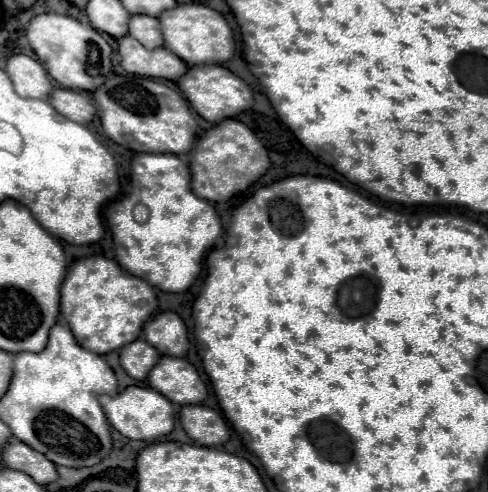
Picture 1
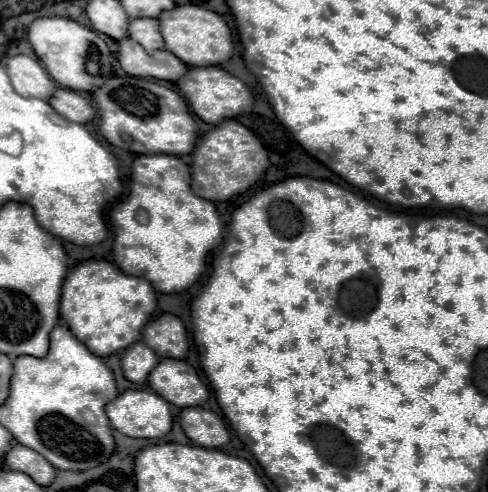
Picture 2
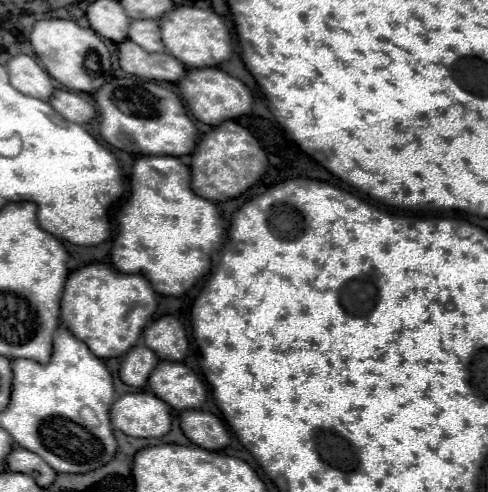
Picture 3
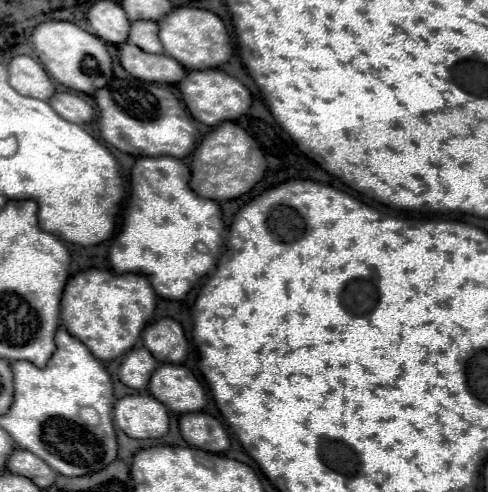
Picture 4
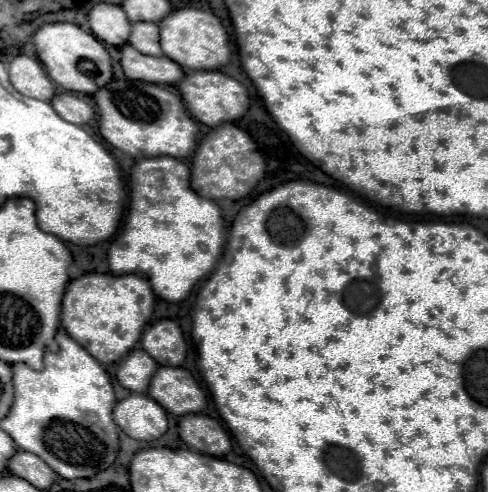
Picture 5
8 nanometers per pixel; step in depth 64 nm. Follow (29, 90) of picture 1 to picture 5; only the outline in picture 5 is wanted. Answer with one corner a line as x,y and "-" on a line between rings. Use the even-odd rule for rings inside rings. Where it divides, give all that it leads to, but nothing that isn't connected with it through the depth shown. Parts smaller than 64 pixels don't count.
20,54
10,62
8,72
10,72
12,86
20,94
30,96
30,98
38,98
38,100
44,100
44,102
52,100
54,84
36,58

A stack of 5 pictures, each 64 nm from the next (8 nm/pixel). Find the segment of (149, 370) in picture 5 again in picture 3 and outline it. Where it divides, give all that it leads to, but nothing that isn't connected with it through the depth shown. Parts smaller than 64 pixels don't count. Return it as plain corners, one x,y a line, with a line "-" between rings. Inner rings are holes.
138,344
134,348
130,348
126,352
126,356
122,358
122,366
120,366
120,380
128,386
134,386
134,388
144,388
146,382
148,382
148,376
150,372
154,370
154,366
158,364
158,358
156,354

